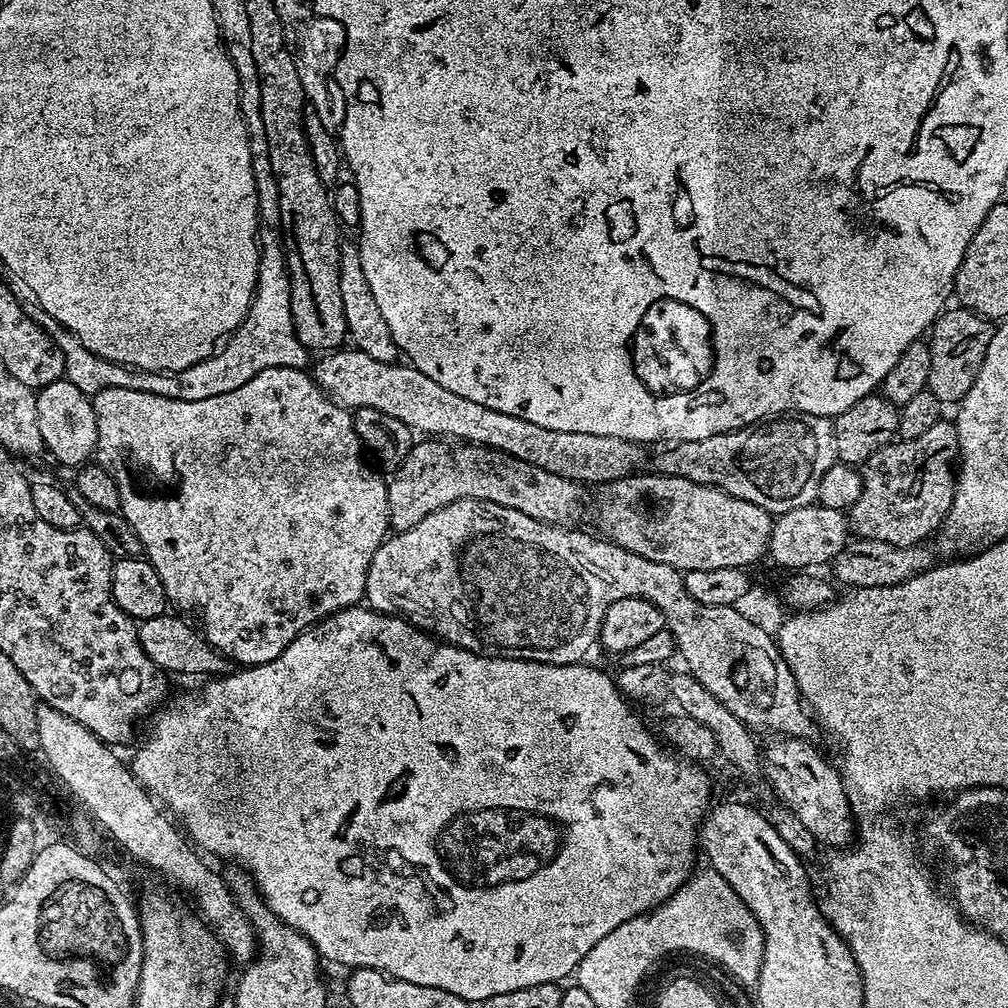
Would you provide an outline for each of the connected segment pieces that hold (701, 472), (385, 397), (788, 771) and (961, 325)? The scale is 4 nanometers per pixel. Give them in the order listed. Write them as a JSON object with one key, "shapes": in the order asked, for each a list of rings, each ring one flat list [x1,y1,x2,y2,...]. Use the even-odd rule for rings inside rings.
{"shapes":[[[805,412,773,416,733,432,714,434,714,438,672,444,660,460,659,471,720,488,773,514,798,510,819,501,823,475,837,463,832,425,827,416]],[[333,350,321,355,317,359,320,361,317,362,316,368,314,364,314,379,316,385,331,400,335,400,346,409,382,410,382,414,390,414,390,418,398,418,398,422,411,428,413,433,423,434,428,438,451,438,453,441,474,444,481,448,493,448,514,458,522,458,522,462,530,462,530,466,538,466,538,470,550,470,550,474,558,474,562,478,577,481,584,486,612,484,616,480,643,473,647,469,644,467,648,464,649,449,633,440,606,438,604,434,574,434,574,430,546,430,546,426,526,422,526,418,514,418,514,414,501,414,498,410,490,410,490,406,478,406,478,402,470,402,470,398,462,398,462,394,453,394,452,391,446,390,446,386,438,386,434,378,426,378,426,374,422,374,407,363,386,364,355,350,344,351]],[[785,736,773,740,776,741,763,749,762,756,766,761,766,776,768,772,768,780,776,791,776,800,798,816,817,845,829,844,832,850,847,849,853,843,857,827,839,767,833,761,831,764,811,744,811,739]],[[959,306,949,307,934,321,926,340,930,350,927,389,937,396,941,405,955,405,963,400,970,386,974,386,974,378,978,378,978,370,982,370,993,331,993,321,974,314,969,308]]]}

